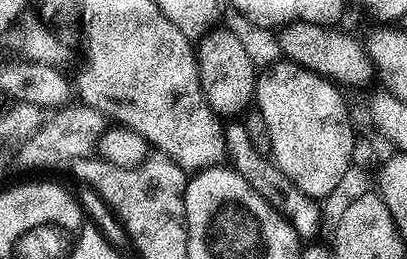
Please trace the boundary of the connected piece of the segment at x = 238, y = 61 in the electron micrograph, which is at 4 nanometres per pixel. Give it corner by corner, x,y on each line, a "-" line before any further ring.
209,28
196,41
202,94
206,96
206,101
215,114
234,113
230,115
238,115
238,112
241,114
247,108
246,104
254,101
256,68
254,69
254,61
250,58
245,43
232,30
218,28

